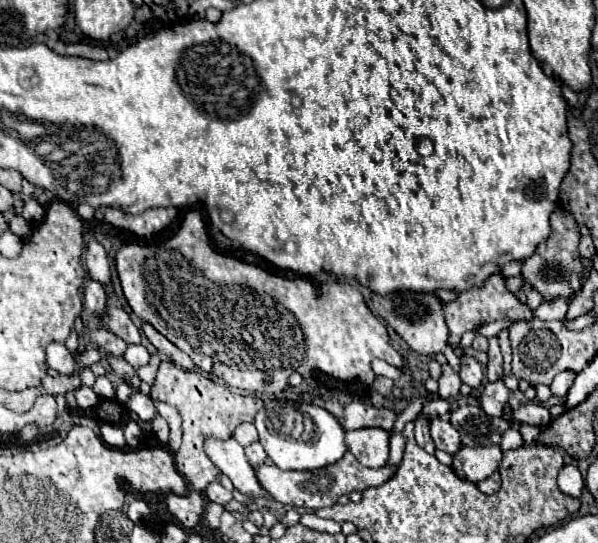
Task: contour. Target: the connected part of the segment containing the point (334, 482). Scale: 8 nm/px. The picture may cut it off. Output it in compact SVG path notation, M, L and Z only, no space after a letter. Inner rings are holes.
M346 453L340 461L326 465L322 469L314 469L314 471L282 471L276 465L262 465L256 469L256 473L258 473L258 481L262 483L262 487L278 503L294 505L294 507L302 507L302 509L320 509L320 507L334 505L340 495L348 495L352 491L362 493L368 487L378 487L382 483L386 483L392 477L394 467L392 467L392 471L390 471L390 465L384 465L380 469L362 467L352 453Z

